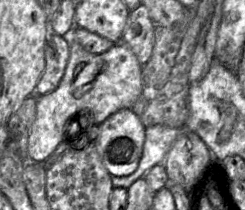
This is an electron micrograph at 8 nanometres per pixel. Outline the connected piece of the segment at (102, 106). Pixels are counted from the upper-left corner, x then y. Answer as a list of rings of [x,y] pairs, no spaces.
[[[73,29],[64,35],[70,55],[63,77],[53,91],[37,96],[36,117],[27,140],[27,162],[43,163],[61,142],[68,137],[65,130],[69,123],[80,123],[80,116],[87,114],[91,125],[100,125],[120,109],[132,109],[142,92],[142,68],[132,50],[124,43],[115,43],[100,54],[86,51],[74,38]]]

